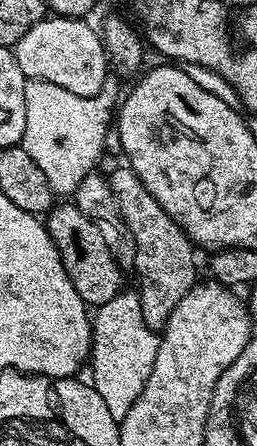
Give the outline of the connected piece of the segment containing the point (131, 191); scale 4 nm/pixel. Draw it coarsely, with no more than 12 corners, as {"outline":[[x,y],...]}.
{"outline":[[123,164],[109,174],[135,237],[137,293],[162,331],[196,285],[197,247]]}

